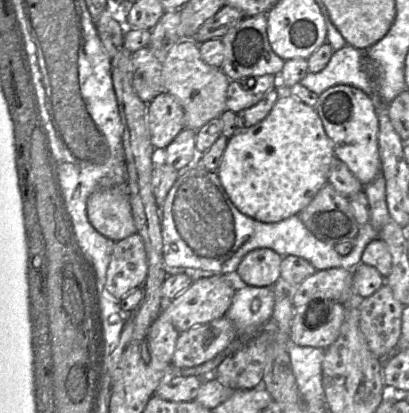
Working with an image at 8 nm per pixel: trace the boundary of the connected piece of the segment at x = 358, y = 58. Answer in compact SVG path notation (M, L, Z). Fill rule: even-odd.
M350 45L334 51L323 70L308 72L300 83L317 95L332 86L350 85L371 98L373 89L373 83L363 69L363 52Z

